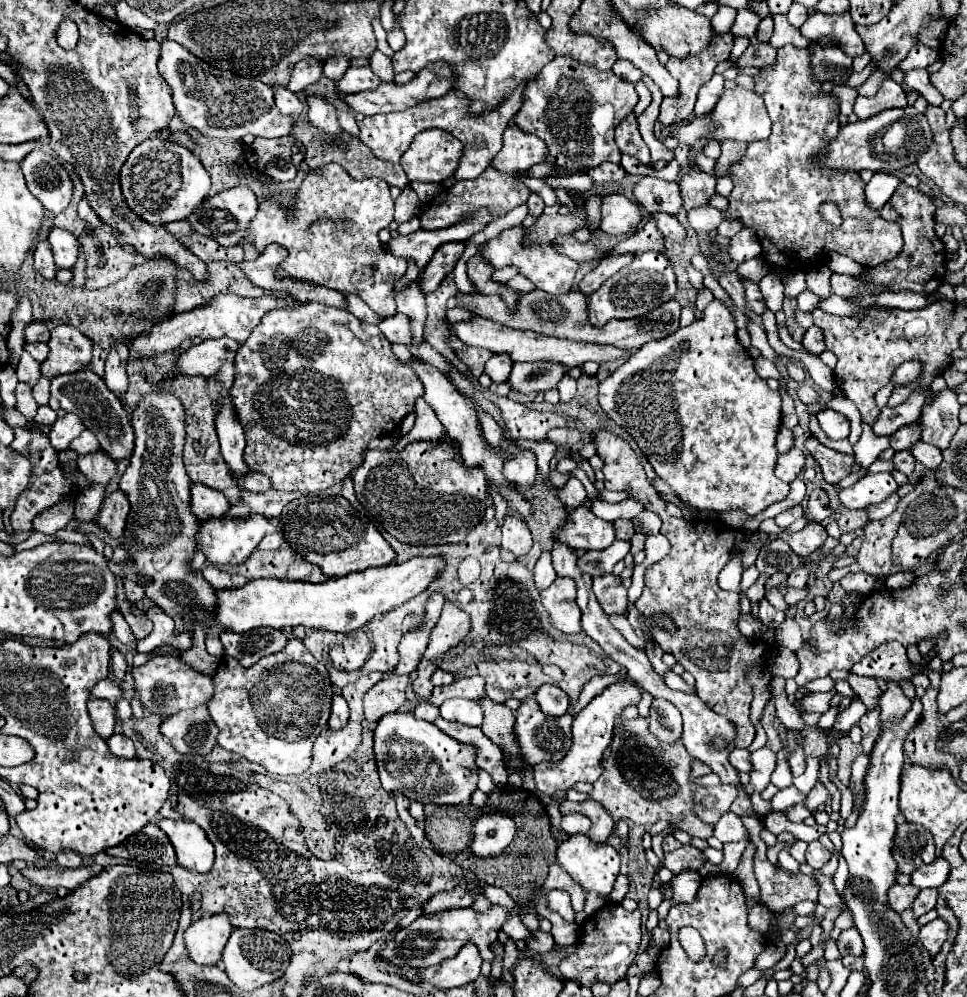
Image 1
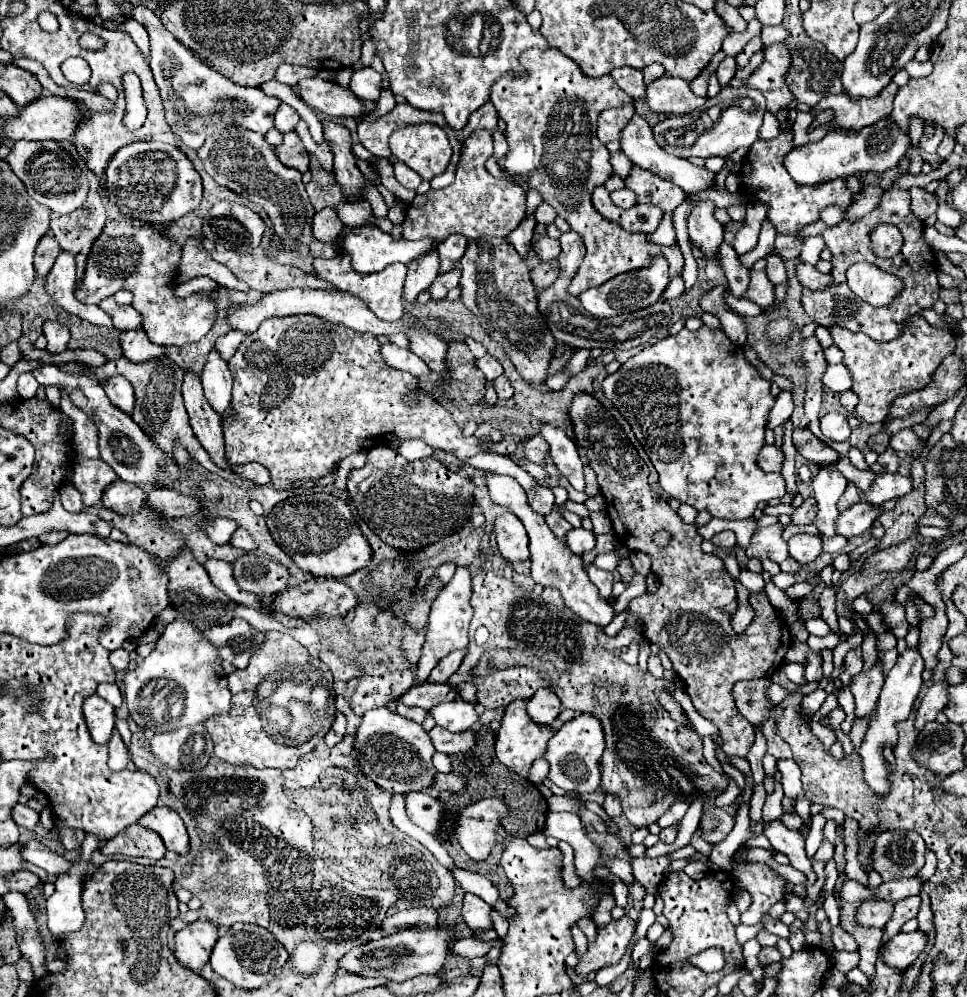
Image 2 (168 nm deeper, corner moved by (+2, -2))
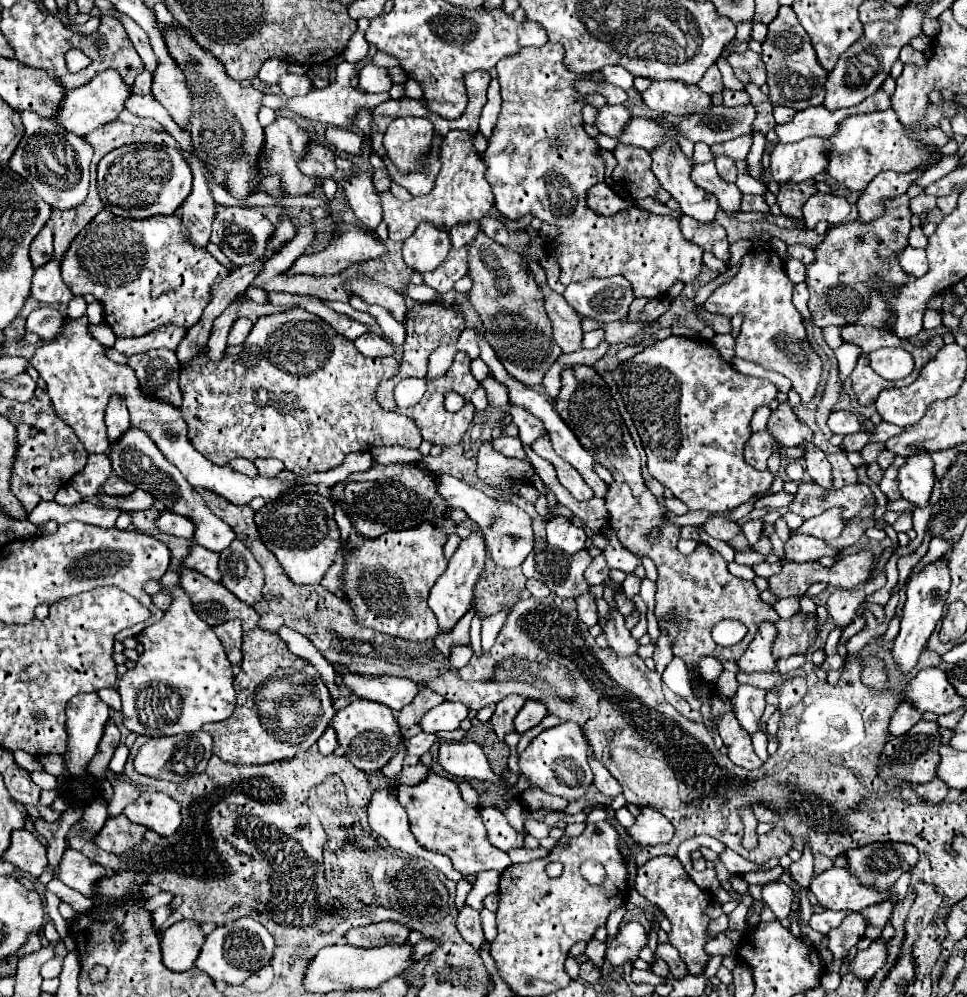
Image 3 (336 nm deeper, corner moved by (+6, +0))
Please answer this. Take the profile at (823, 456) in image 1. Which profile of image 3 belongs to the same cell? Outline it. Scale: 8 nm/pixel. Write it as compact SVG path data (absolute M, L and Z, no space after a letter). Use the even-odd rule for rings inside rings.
M784 402L778 406L776 412L772 412L770 422L768 422L768 430L772 432L772 436L788 448L794 446L802 446L804 442L812 442L814 434L812 430L798 420L798 416L794 414L794 410Z

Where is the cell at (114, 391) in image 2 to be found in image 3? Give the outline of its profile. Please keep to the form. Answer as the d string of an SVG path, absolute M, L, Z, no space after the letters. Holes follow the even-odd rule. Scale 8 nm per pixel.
M120 396L110 398L110 402L106 406L106 426L108 426L110 442L116 442L130 428L128 406L124 406L124 398L120 398Z

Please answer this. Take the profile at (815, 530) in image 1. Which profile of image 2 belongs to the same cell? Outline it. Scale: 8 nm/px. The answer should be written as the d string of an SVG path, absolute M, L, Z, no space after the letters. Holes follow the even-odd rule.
M796 534L788 540L790 556L800 564L810 564L822 554L822 540L812 534Z

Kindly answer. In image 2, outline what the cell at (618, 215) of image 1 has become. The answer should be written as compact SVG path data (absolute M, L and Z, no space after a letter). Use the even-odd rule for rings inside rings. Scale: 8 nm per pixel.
M622 188L622 190L616 190L610 194L612 196L612 202L620 208L632 208L636 204L636 194L628 188Z

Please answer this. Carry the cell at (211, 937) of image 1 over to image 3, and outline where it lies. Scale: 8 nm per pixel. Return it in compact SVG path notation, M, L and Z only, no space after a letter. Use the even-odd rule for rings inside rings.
M182 920L174 926L170 926L162 938L162 962L174 970L174 972L186 972L194 968L196 954L200 952L200 946L204 944L204 932L200 924L192 920Z

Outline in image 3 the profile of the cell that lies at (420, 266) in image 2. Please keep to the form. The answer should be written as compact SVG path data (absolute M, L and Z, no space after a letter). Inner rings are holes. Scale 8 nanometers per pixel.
M422 222L408 242L404 242L402 256L408 268L424 274L436 270L436 266L440 266L440 262L448 256L450 248L448 232L436 230L432 224Z

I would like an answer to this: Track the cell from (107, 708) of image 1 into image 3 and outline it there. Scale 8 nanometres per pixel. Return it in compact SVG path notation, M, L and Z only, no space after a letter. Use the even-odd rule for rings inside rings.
M96 692L76 694L66 708L66 728L68 728L68 754L66 766L72 776L80 776L86 770L88 762L98 750L104 726L108 722L110 710L98 698Z

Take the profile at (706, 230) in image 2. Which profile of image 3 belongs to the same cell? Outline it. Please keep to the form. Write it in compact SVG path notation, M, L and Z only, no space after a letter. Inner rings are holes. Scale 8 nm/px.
M664 146L652 152L652 172L660 180L662 188L672 194L682 214L696 218L698 222L714 222L718 212L716 196L694 186L690 180L692 162L680 152L678 146Z

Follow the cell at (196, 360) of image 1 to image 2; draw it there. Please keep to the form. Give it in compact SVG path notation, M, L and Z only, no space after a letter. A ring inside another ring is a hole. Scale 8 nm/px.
M230 330L228 334L224 334L216 340L216 350L224 356L224 360L230 360L234 356L234 352L238 350L240 342L244 340L244 336L246 336L246 332L242 332L242 330L238 330L238 332Z

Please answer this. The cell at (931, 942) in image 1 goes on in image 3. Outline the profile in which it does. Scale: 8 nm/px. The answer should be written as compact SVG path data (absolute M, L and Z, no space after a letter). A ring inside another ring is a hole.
M874 940L868 950L862 950L856 954L852 972L858 978L870 980L878 970L884 968L886 960L888 960L888 940Z

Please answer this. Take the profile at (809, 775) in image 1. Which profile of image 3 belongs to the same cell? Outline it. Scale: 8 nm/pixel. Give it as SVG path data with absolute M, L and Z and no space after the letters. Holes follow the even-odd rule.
M742 684L732 698L732 710L734 710L736 718L738 718L740 726L750 734L760 732L762 712L766 706L764 694L766 694L766 690Z

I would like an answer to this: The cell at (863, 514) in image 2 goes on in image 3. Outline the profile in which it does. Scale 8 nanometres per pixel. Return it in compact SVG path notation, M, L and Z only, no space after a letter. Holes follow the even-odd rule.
M828 510L816 518L806 520L794 534L808 534L824 542L830 542L842 534L844 526L846 526L846 518L840 518L840 510Z

